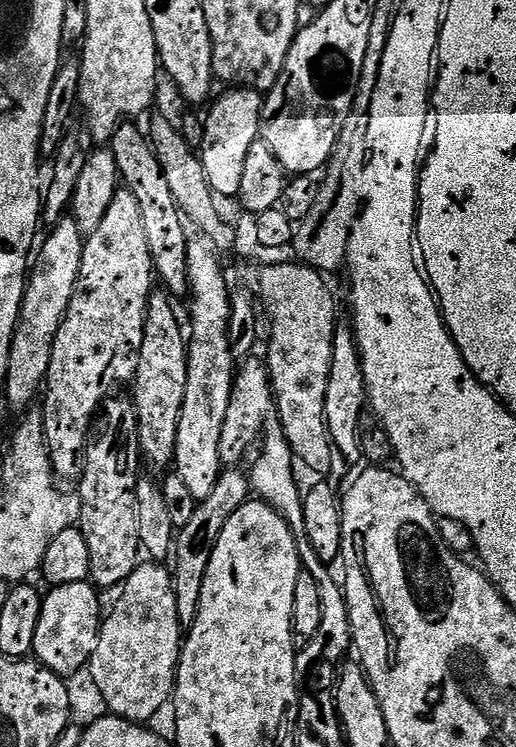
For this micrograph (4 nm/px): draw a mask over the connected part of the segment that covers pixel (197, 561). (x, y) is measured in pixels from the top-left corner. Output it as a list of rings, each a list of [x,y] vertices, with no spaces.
[[[224,470],[221,471],[218,482],[214,486],[214,490],[210,490],[210,498],[199,501],[196,513],[189,518],[184,524],[184,529],[179,529],[178,535],[174,540],[174,559],[176,558],[176,568],[173,567],[173,584],[175,586],[175,600],[178,602],[178,616],[183,627],[191,627],[193,621],[196,620],[198,606],[200,605],[202,582],[205,581],[206,567],[208,567],[210,558],[212,557],[214,546],[218,546],[218,538],[222,534],[222,526],[226,526],[226,522],[230,522],[230,514],[234,514],[234,510],[238,510],[242,505],[248,503],[250,499],[250,480],[247,475],[244,476],[240,470]]]

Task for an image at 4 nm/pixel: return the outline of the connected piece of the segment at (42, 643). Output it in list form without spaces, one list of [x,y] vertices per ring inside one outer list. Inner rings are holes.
[[[88,582],[57,584],[51,591],[52,593],[48,592],[43,597],[32,652],[35,659],[44,667],[60,676],[71,678],[83,664],[85,667],[91,661],[98,646],[102,623],[101,593]]]

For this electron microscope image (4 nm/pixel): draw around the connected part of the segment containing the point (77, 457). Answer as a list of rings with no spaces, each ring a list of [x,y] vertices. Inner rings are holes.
[[[117,188],[106,218],[98,222],[98,230],[87,233],[82,254],[82,270],[78,270],[78,282],[70,298],[70,306],[58,334],[54,338],[50,370],[43,393],[45,438],[48,440],[52,466],[62,477],[72,472],[72,467],[81,463],[90,443],[88,427],[92,415],[101,411],[102,405],[113,395],[112,388],[135,381],[138,358],[142,350],[142,334],[146,322],[148,297],[154,291],[154,265],[150,254],[150,242],[146,242],[146,225],[142,222],[142,206],[129,188]]]

